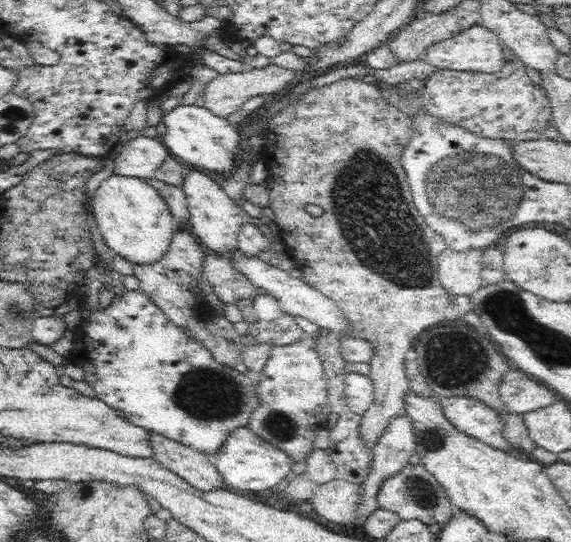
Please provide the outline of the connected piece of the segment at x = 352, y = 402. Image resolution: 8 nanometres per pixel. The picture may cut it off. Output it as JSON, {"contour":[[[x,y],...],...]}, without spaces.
{"contour":[[[348,372],[344,373],[344,381],[344,390],[349,408],[362,417],[374,399],[374,386],[371,377]]]}

